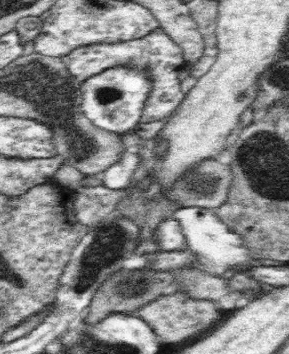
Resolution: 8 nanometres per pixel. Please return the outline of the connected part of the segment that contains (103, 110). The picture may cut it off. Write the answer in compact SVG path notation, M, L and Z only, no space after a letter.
M113 66L95 76L89 76L79 86L83 94L83 116L103 132L117 136L133 134L133 130L143 122L145 110L149 108L149 96L153 92L149 66Z

